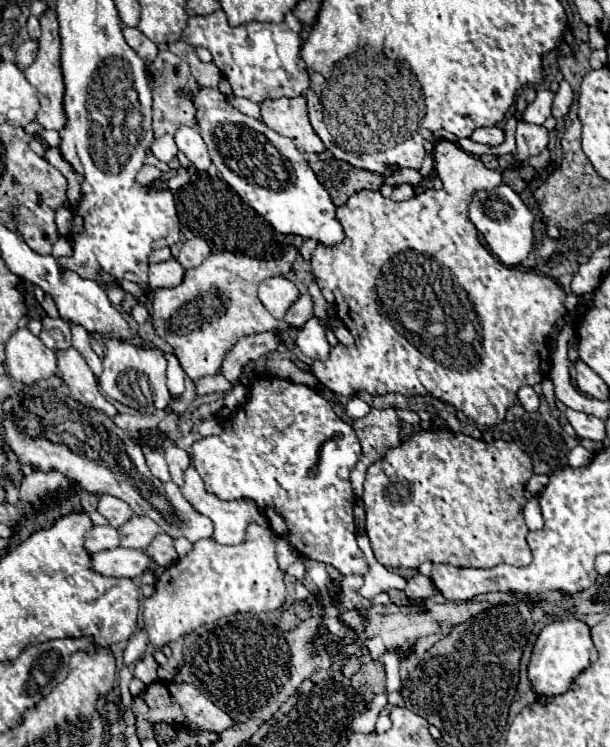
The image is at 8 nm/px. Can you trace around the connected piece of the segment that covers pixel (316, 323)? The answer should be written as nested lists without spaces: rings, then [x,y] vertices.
[[[310,317],[296,337],[298,349],[310,359],[328,359],[330,343],[326,341],[326,323],[318,317]]]

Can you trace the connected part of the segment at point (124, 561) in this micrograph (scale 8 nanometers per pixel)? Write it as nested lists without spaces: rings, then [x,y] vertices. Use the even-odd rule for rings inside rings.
[[[116,547],[112,551],[100,551],[92,555],[92,571],[104,577],[140,577],[150,567],[150,557],[144,551],[132,551]]]

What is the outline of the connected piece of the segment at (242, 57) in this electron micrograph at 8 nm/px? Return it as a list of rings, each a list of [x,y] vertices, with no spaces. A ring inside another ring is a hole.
[[[218,9],[212,15],[190,17],[186,29],[180,35],[180,41],[188,43],[192,47],[206,47],[212,53],[216,67],[222,71],[222,75],[226,75],[236,97],[244,97],[254,103],[264,103],[266,99],[274,101],[280,97],[304,95],[304,91],[310,87],[310,77],[308,77],[306,65],[300,57],[300,31],[302,31],[302,23],[298,21],[298,17],[294,13],[288,13],[286,19],[278,25],[276,23],[248,23],[248,25],[240,25],[240,27],[230,27],[226,21],[226,15]],[[262,31],[268,35],[266,45],[260,45],[256,41],[256,35],[260,35]]]

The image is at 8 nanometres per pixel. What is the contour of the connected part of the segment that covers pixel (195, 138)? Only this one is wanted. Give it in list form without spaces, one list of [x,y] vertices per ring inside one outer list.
[[[180,127],[176,131],[176,145],[178,149],[196,165],[196,169],[206,171],[212,165],[212,159],[208,155],[206,143],[200,137],[200,133],[192,127]]]

